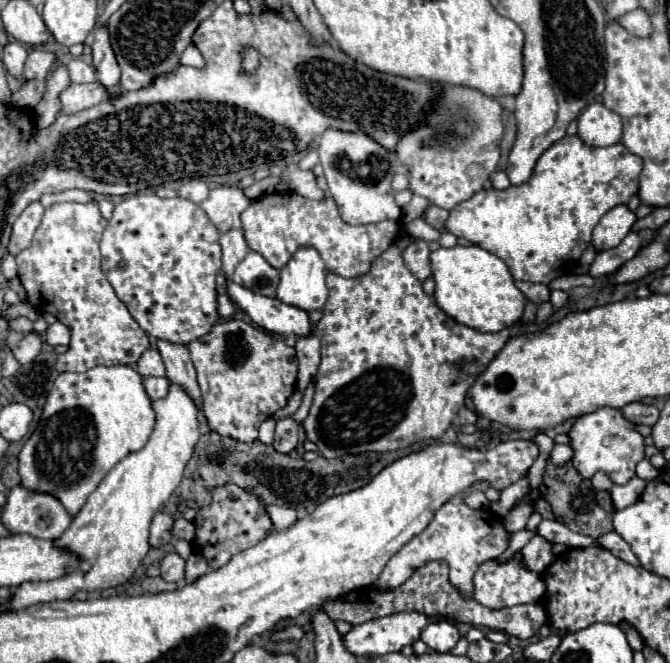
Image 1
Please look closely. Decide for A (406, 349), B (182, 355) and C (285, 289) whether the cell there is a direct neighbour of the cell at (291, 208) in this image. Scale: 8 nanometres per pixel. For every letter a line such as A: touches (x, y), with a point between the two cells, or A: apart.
A: touches (358, 274)
B: apart
C: touches (306, 246)

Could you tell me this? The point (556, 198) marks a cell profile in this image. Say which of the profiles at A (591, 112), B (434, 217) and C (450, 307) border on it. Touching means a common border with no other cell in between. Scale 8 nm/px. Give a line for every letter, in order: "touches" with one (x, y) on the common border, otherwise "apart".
A: touches (593, 145)
B: touches (446, 221)
C: touches (498, 257)

